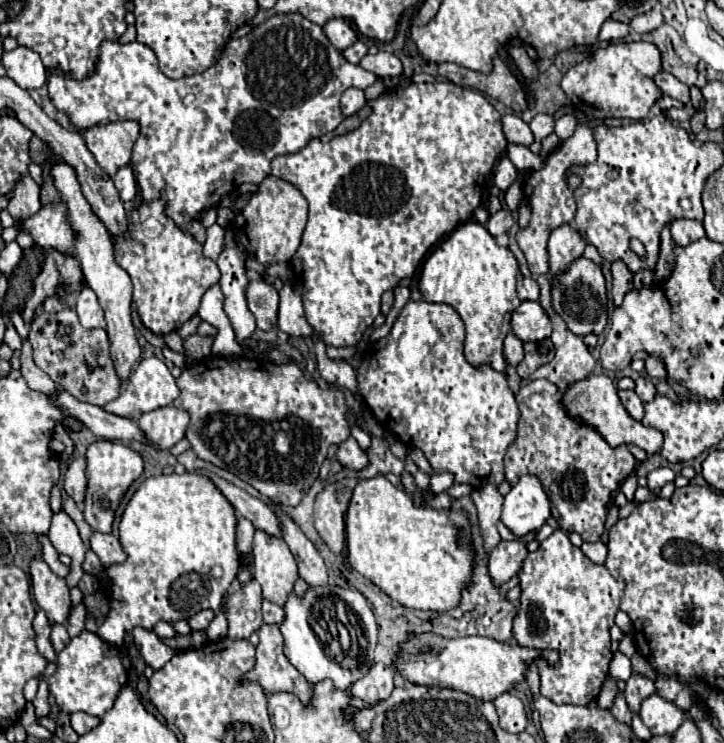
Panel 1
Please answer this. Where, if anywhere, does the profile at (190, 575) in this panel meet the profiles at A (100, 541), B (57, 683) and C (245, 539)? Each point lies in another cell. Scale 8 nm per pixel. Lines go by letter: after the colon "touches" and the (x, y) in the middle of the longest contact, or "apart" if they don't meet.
A: touches (123, 552)
B: touches (107, 642)
C: touches (235, 535)

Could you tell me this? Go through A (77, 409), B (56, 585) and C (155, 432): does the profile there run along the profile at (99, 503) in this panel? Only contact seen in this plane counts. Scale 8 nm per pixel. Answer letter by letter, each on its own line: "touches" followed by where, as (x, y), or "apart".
A: touches (112, 440)
B: apart
C: apart

